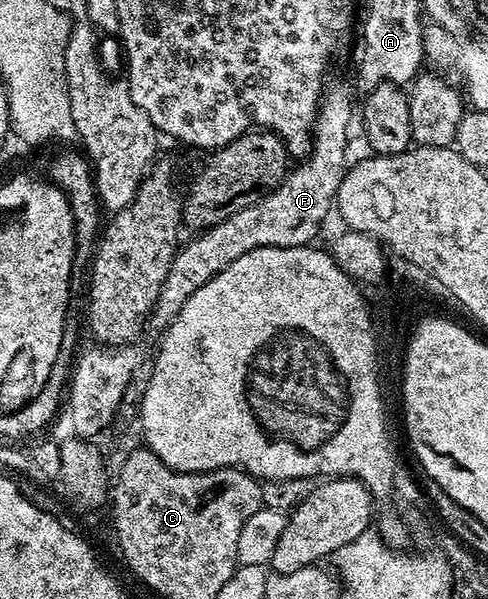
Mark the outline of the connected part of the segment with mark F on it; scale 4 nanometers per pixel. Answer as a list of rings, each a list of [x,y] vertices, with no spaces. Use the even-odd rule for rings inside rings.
[[[337,83],[322,94],[321,107],[317,110],[317,124],[312,129],[313,148],[304,160],[286,174],[285,180],[275,190],[247,209],[239,209],[222,223],[206,227],[189,244],[182,246],[173,256],[173,264],[157,305],[153,308],[151,327],[164,332],[173,318],[183,309],[185,302],[207,281],[211,281],[231,261],[239,261],[247,253],[260,247],[304,247],[314,242],[321,222],[334,210],[339,181],[343,181],[349,167],[347,145],[351,138],[349,126],[355,123],[352,86]]]

